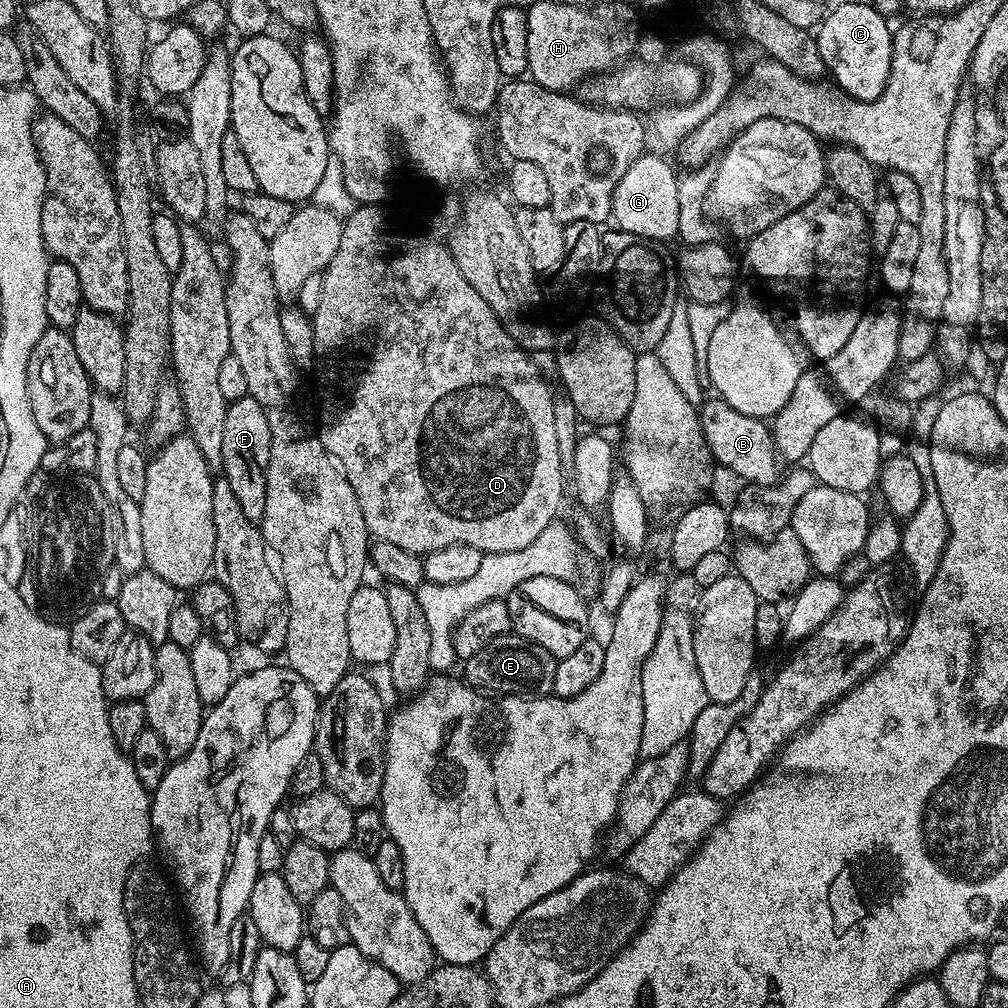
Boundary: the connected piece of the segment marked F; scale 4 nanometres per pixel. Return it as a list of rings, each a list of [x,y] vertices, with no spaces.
[[[246,395],[229,403],[223,431],[222,476],[230,482],[230,490],[234,490],[246,518],[257,522],[263,521],[266,514],[266,466],[270,462],[271,441],[268,412],[253,396]]]

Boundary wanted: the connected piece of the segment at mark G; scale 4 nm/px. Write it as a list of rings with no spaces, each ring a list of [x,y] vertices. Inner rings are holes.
[[[645,152],[630,164],[612,195],[612,220],[622,232],[670,242],[679,235],[677,172],[660,156]]]

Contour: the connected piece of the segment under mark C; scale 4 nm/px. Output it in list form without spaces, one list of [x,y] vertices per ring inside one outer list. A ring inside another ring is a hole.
[[[871,3],[840,4],[834,8],[820,21],[815,33],[824,67],[830,76],[832,72],[831,79],[847,96],[855,100],[878,98],[890,78],[893,29],[888,29],[889,21]]]

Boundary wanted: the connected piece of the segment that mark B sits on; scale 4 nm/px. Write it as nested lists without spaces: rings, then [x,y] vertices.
[[[711,398],[699,405],[700,429],[713,461],[724,468],[729,468],[736,476],[752,486],[775,484],[782,475],[782,457],[776,450],[771,427],[758,418],[750,418],[750,414],[741,414],[726,401]]]

